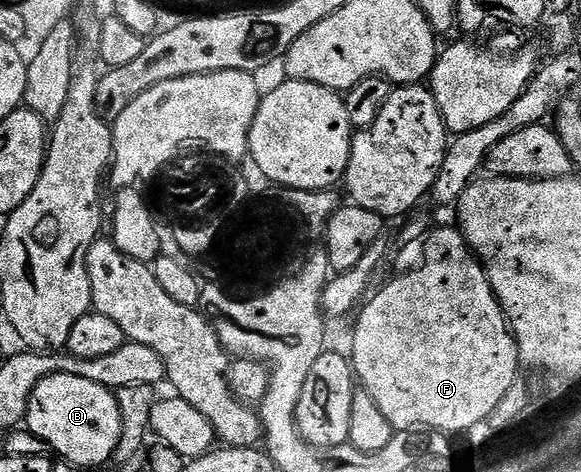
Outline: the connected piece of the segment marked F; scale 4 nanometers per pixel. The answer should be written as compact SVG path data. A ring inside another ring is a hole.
M451 225L451 227L439 228L436 226L427 235L422 247L423 264L416 271L411 271L408 275L397 276L392 283L385 284L379 292L376 290L362 304L361 310L358 312L358 315L360 314L359 320L355 323L355 332L351 335L349 358L358 386L367 391L369 397L373 397L373 401L377 401L381 413L385 413L385 421L389 421L389 425L395 428L396 432L414 432L416 429L427 429L423 427L432 427L435 431L459 431L459 433L465 433L470 427L477 425L477 421L485 421L485 417L489 417L489 413L493 413L493 409L497 409L497 405L501 405L501 401L509 394L511 388L516 386L518 379L515 378L518 377L519 371L521 372L519 347L515 343L515 335L511 332L511 324L507 321L503 306L495 299L495 294L489 285L489 277L485 273L483 264L480 263L475 252L468 247L465 237L459 232L458 226Z

